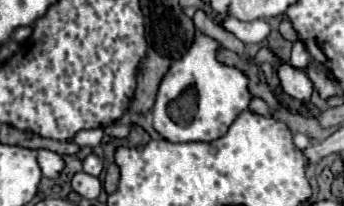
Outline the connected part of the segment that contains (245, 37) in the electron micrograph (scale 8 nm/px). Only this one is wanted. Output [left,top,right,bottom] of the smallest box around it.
[221,16,269,44]

